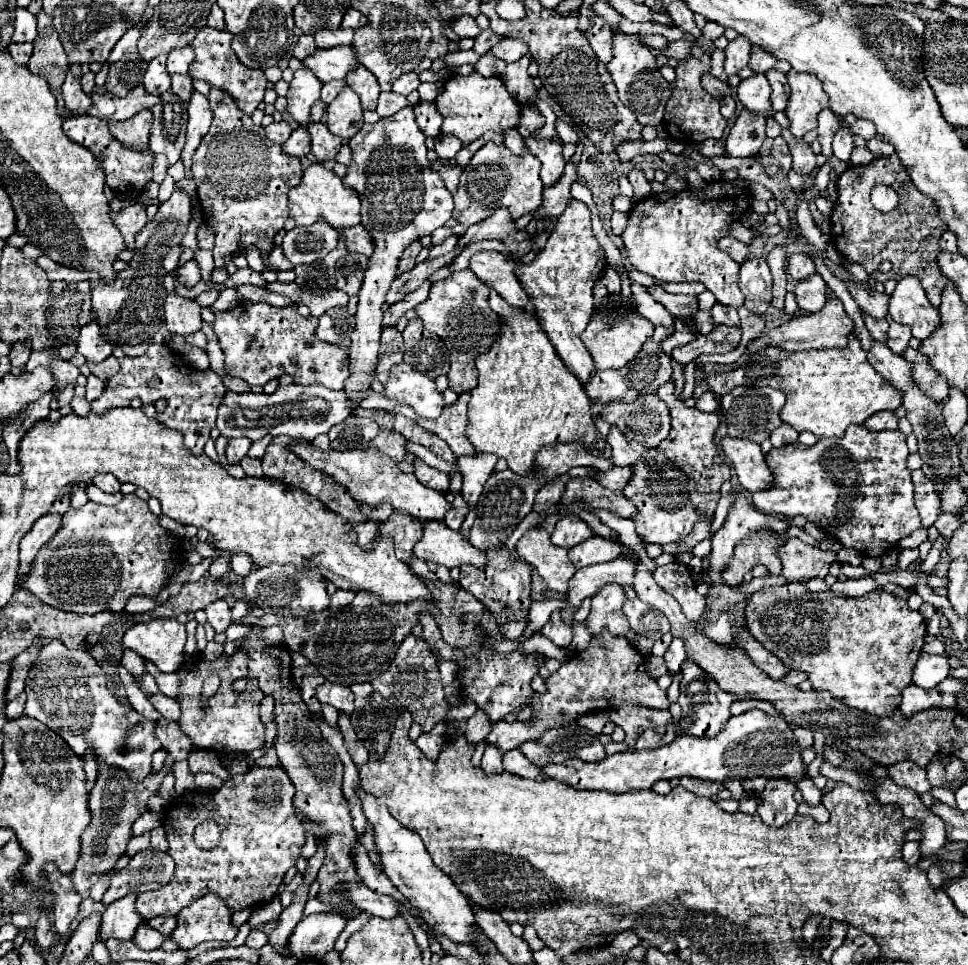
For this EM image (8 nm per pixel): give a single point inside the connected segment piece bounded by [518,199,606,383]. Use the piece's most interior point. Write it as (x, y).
(560, 280)

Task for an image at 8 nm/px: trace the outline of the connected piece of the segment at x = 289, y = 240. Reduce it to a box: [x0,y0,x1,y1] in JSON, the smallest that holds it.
[282,217,340,265]

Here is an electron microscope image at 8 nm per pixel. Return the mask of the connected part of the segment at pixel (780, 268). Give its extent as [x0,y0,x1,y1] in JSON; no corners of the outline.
[768,245,786,309]

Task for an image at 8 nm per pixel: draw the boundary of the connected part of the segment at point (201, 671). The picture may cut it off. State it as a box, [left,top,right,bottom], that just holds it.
[176,651,264,755]

